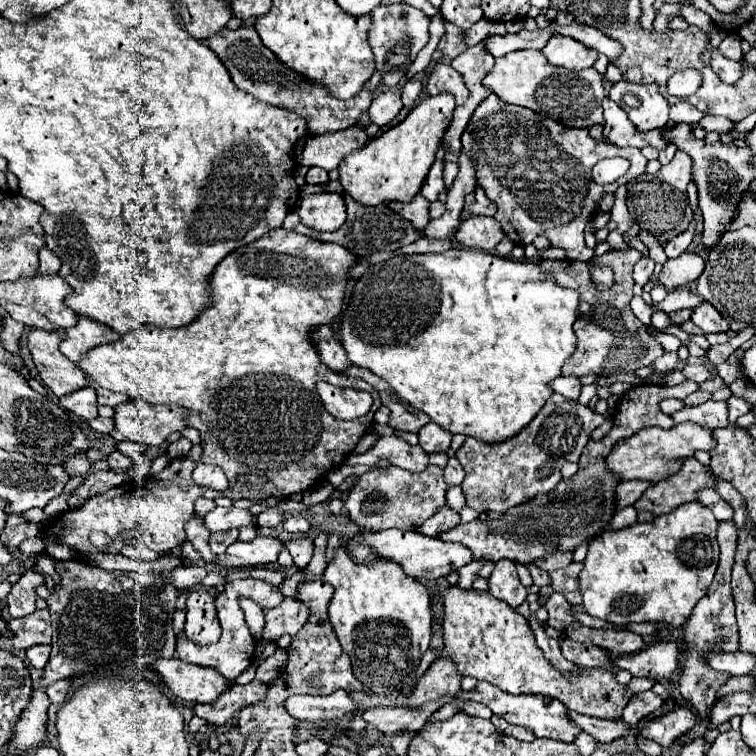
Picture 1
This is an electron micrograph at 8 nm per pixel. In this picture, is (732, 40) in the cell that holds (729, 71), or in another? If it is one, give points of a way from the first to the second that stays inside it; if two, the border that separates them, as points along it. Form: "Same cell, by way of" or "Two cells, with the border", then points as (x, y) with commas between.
Two cells, with the border (717, 49), (724, 57), (727, 57), (728, 59), (737, 62), (741, 62)

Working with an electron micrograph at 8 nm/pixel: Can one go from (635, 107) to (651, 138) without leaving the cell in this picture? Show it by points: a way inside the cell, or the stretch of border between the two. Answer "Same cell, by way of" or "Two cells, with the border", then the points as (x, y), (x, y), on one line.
Two cells, with the border (607, 96), (628, 114), (630, 121), (640, 131), (650, 132), (664, 128)

